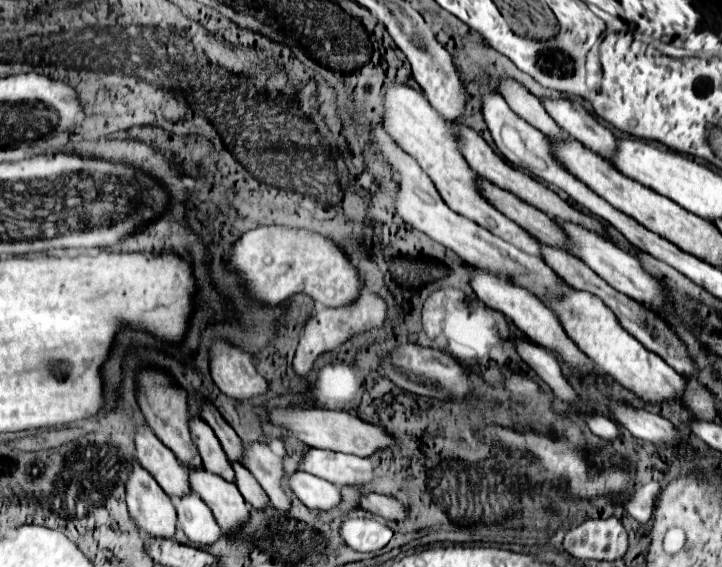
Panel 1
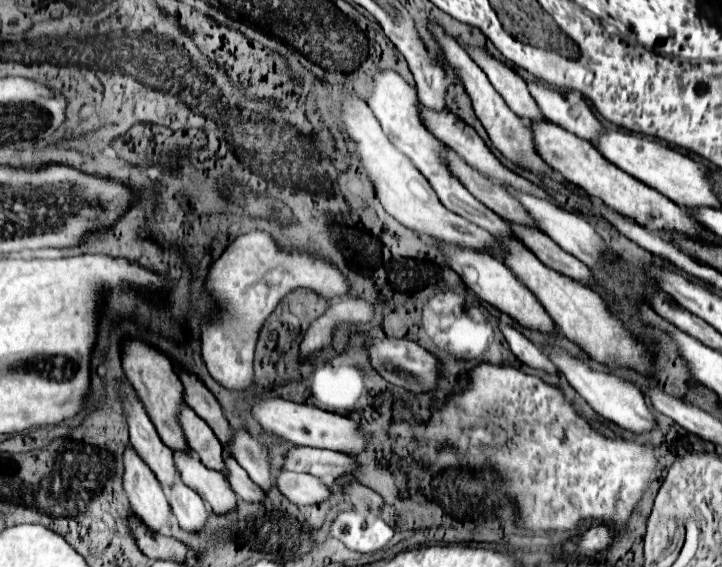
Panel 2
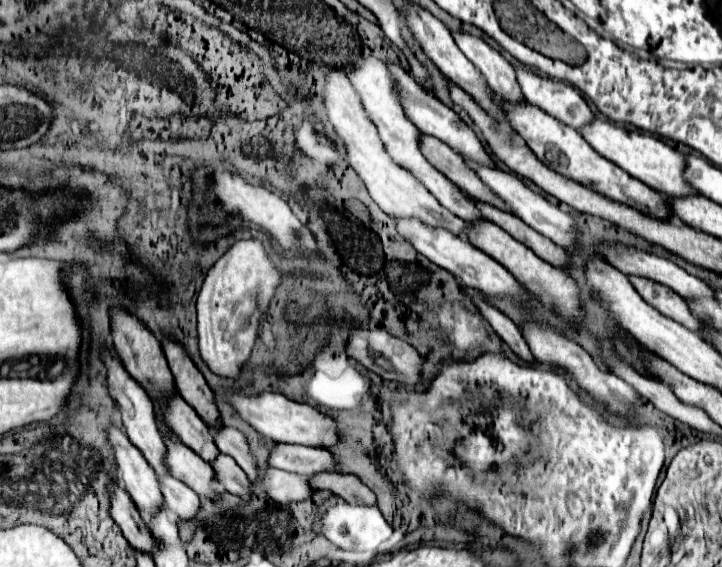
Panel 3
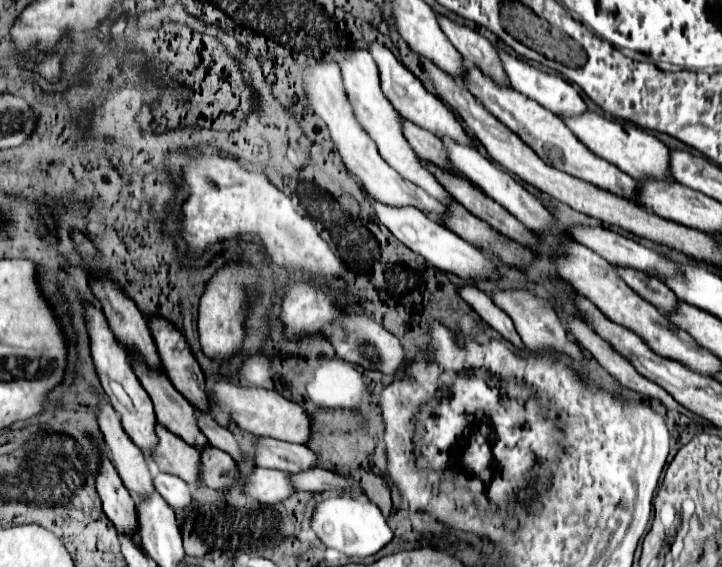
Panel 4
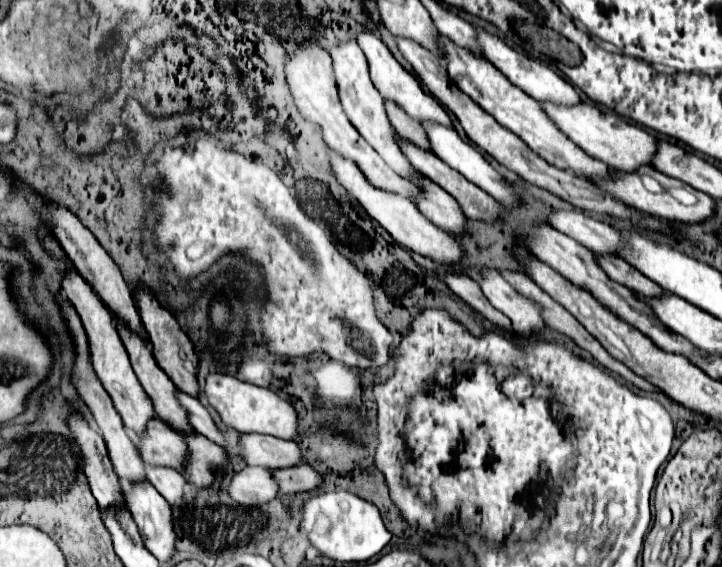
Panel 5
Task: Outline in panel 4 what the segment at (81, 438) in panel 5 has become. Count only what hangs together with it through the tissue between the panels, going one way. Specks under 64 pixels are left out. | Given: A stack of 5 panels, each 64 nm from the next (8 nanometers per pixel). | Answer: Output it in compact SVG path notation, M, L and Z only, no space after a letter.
M104 456L104 464L100 464L100 476L98 476L96 488L102 498L104 512L116 526L118 534L138 536L136 504L134 504L130 492L124 488L112 462L106 456Z

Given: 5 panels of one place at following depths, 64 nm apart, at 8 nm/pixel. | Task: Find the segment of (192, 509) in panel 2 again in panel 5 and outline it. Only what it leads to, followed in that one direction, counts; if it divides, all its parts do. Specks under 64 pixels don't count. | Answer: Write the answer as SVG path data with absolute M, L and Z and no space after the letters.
M148 468L146 478L168 500L170 506L178 506L182 502L186 480L180 472L172 468Z

